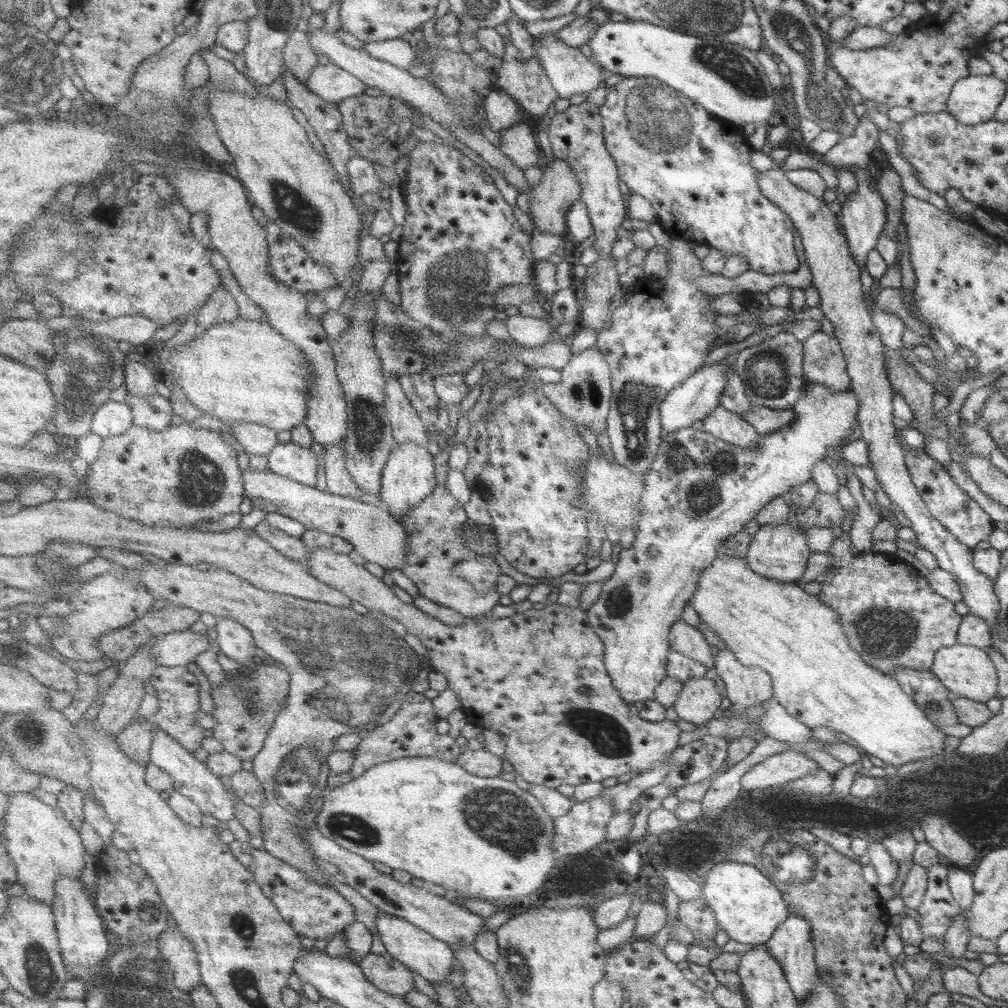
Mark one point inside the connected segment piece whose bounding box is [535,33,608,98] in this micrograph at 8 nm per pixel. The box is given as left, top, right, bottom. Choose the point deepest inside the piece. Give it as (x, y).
(571, 72)

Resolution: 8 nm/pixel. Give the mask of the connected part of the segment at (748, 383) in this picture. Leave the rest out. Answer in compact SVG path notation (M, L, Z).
M780 332L760 346L744 348L736 355L733 370L740 375L746 396L754 405L774 410L792 409L800 393L807 388L803 373L803 343L788 332Z

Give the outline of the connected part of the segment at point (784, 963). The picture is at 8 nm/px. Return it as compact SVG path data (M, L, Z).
M790 911L786 920L778 925L772 933L770 940L765 942L769 953L772 954L782 967L786 980L790 983L794 996L797 998L798 1006L806 1002L805 998L813 993L815 986L819 983L819 975L816 964L816 952L812 942L810 923L803 917Z

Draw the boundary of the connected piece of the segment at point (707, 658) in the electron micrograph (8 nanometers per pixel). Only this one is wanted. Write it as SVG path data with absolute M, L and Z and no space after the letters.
M682 619L678 624L672 626L670 633L673 650L687 654L698 660L706 670L715 667L716 658L712 656L709 641L705 635L698 630L698 627Z

